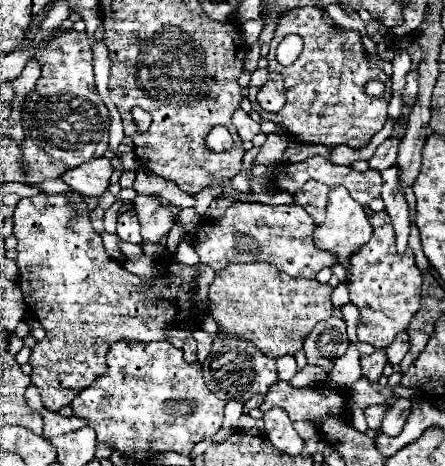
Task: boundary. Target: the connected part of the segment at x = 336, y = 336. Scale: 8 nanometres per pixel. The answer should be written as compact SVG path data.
M328 318L318 322L310 336L304 342L304 354L308 364L322 366L326 372L332 372L334 360L344 356L350 342L346 336L346 322L342 318Z

